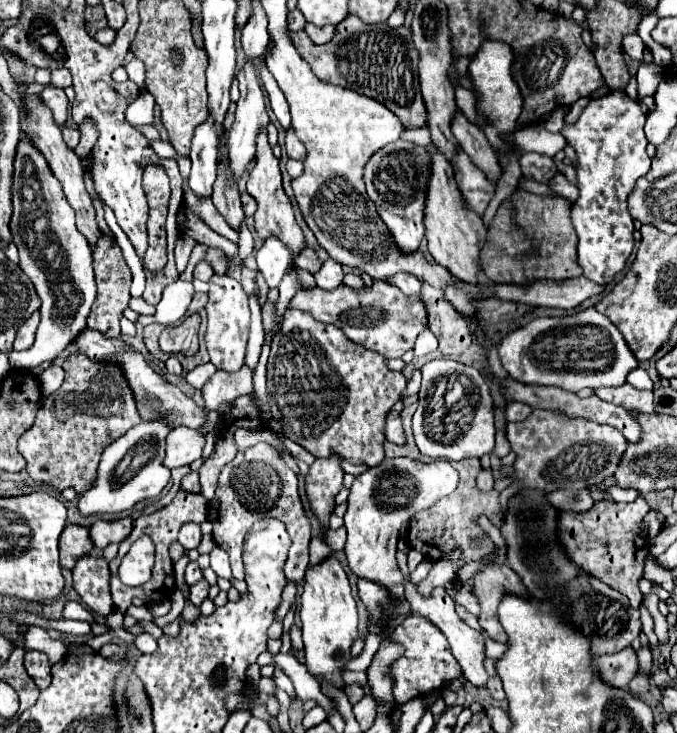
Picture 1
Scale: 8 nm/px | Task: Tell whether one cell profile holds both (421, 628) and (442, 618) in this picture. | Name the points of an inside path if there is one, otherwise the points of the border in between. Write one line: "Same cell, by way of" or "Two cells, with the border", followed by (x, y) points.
Two cells, with the border (412, 614), (421, 615), (429, 619), (446, 636), (452, 655), (454, 655), (459, 663), (459, 668), (462, 670), (462, 676)

